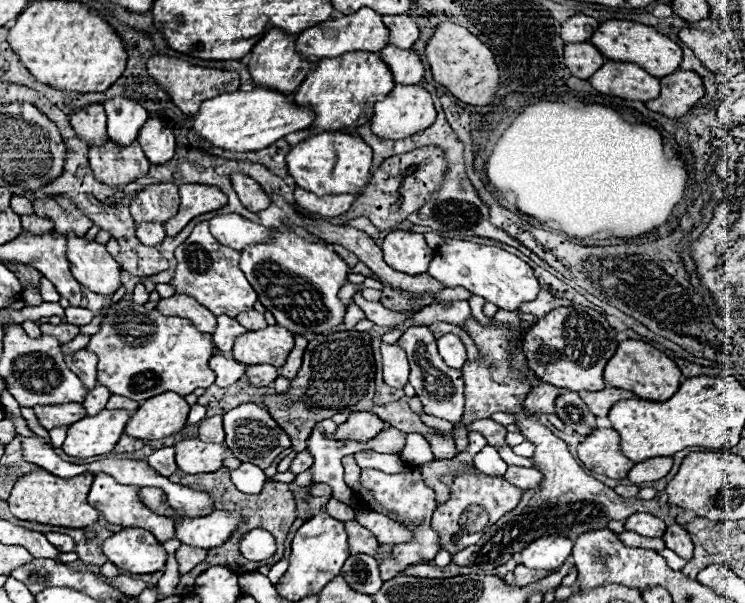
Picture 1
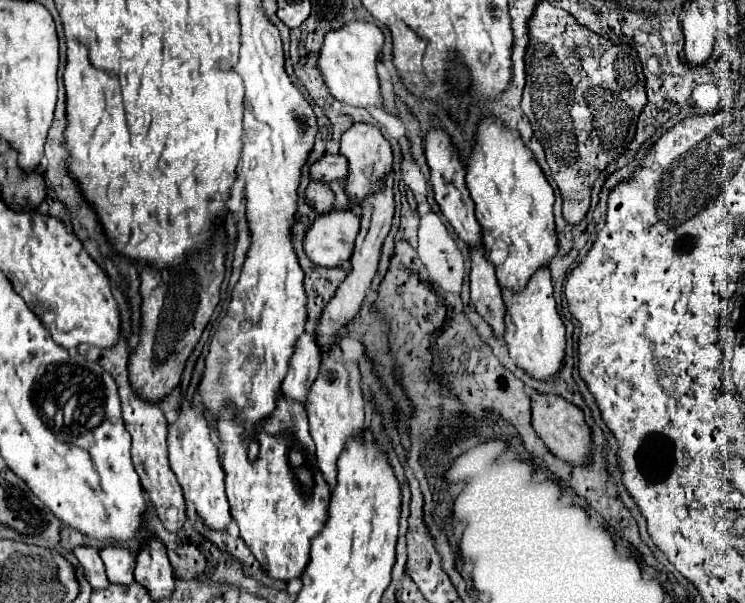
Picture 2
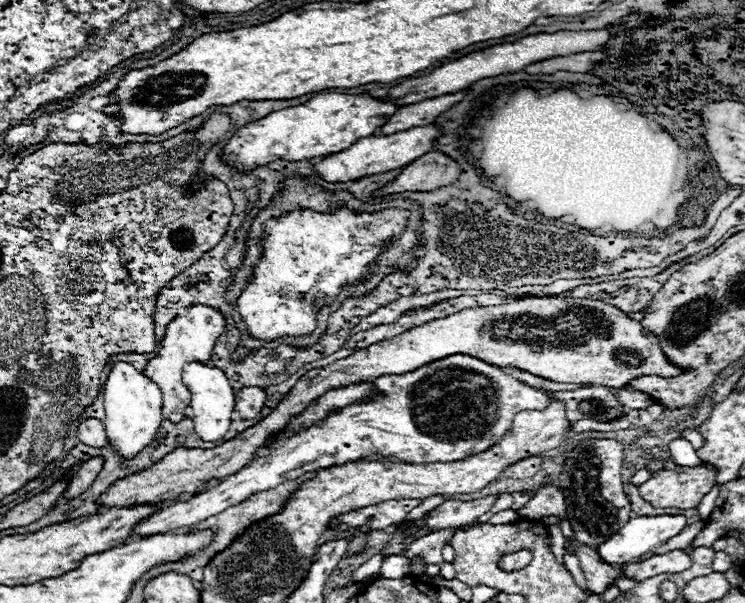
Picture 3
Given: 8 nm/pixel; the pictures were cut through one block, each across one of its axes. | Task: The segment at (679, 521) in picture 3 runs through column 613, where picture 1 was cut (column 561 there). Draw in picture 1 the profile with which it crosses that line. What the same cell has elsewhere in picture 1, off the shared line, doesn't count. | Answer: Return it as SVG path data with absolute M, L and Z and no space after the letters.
M542 536L522 550L522 562L532 570L556 570L572 552L572 540L564 536Z

